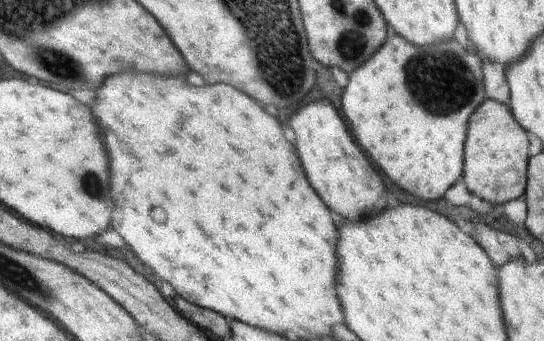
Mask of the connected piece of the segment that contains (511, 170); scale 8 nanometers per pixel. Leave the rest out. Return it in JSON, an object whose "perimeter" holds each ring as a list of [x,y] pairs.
{"perimeter":[[[485,99],[469,118],[464,148],[463,182],[473,196],[491,205],[511,202],[525,192],[527,180],[527,134],[513,118],[509,106]]]}

